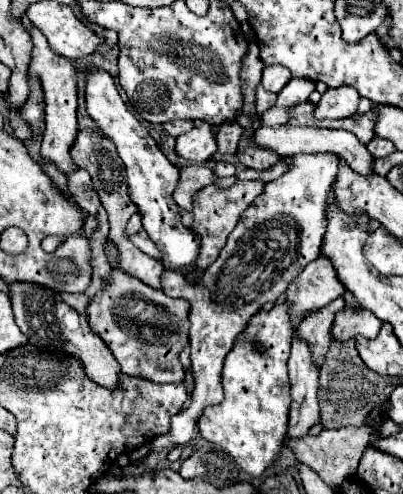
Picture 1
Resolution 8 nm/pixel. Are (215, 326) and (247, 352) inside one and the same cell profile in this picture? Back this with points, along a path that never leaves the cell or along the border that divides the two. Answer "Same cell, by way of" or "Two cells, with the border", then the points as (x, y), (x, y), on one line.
Two cells, with the border (222, 401), (224, 393), (221, 385), (221, 373), (225, 357), (233, 348), (239, 333), (245, 329), (247, 321), (262, 309)

